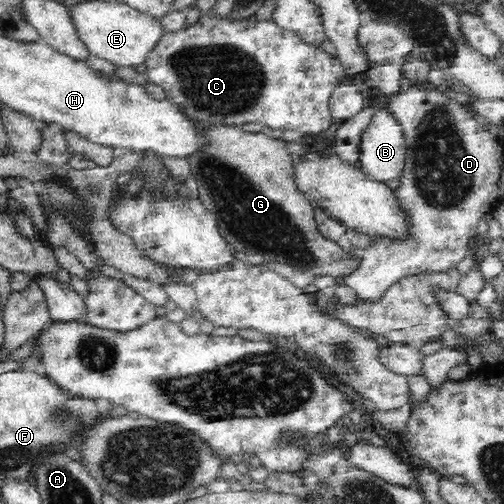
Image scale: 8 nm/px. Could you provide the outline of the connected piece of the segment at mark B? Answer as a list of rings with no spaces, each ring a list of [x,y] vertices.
[[[378,105],[360,142],[362,173],[376,182],[383,183],[399,178],[405,168],[406,152],[408,152],[408,145],[406,145],[402,125],[393,117],[389,109],[379,109]]]

